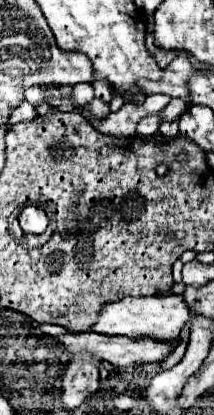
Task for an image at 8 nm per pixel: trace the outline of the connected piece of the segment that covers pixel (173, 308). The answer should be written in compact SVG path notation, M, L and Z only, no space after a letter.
M180 294L170 296L146 296L146 298L122 298L114 304L106 304L100 320L92 328L98 334L108 336L128 336L128 338L158 338L158 340L172 340L178 338L188 316L188 306Z

